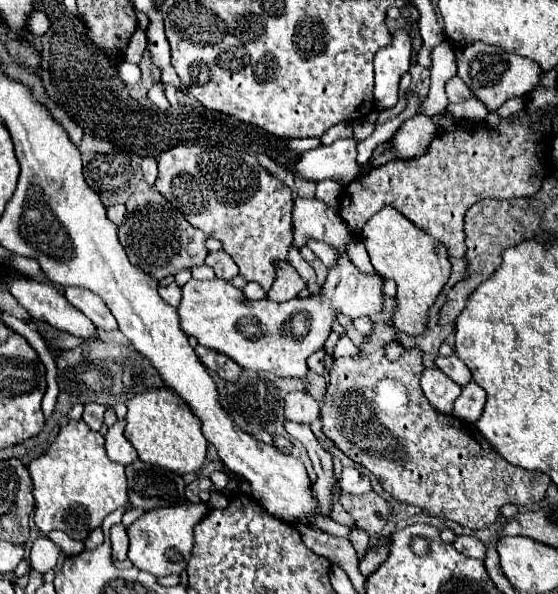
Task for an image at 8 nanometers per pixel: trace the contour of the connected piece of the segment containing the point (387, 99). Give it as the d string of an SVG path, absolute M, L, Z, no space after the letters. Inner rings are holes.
M398 29L390 33L392 43L384 49L378 49L374 57L376 67L376 87L374 87L374 105L378 111L390 109L398 103L398 81L410 67L410 35L408 29Z

